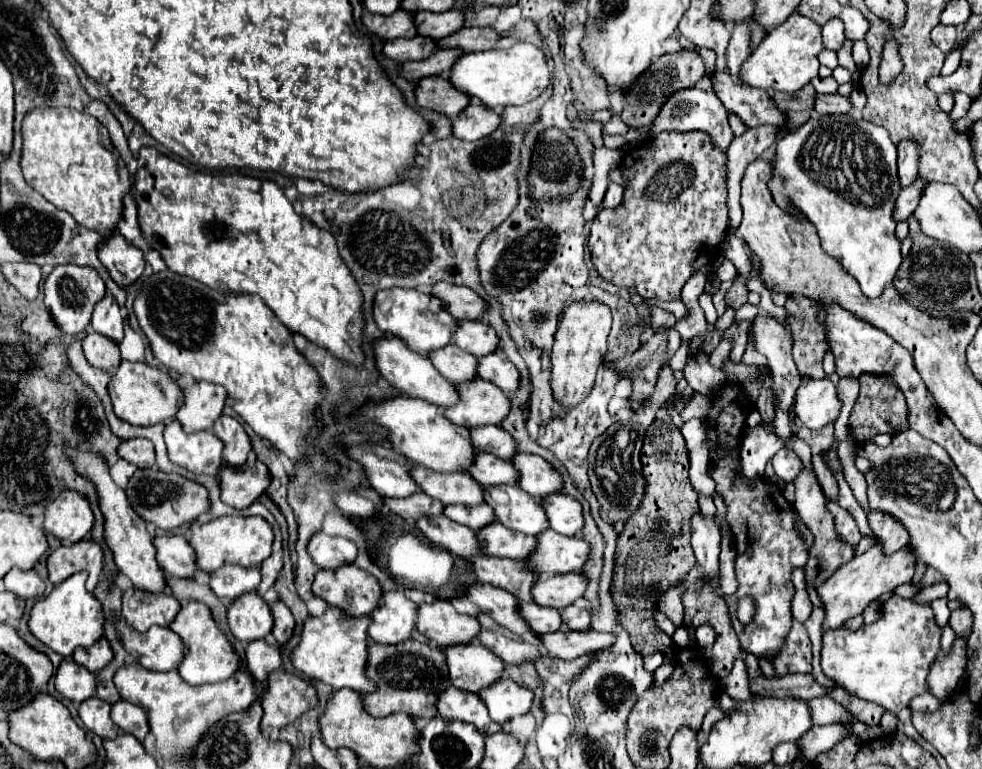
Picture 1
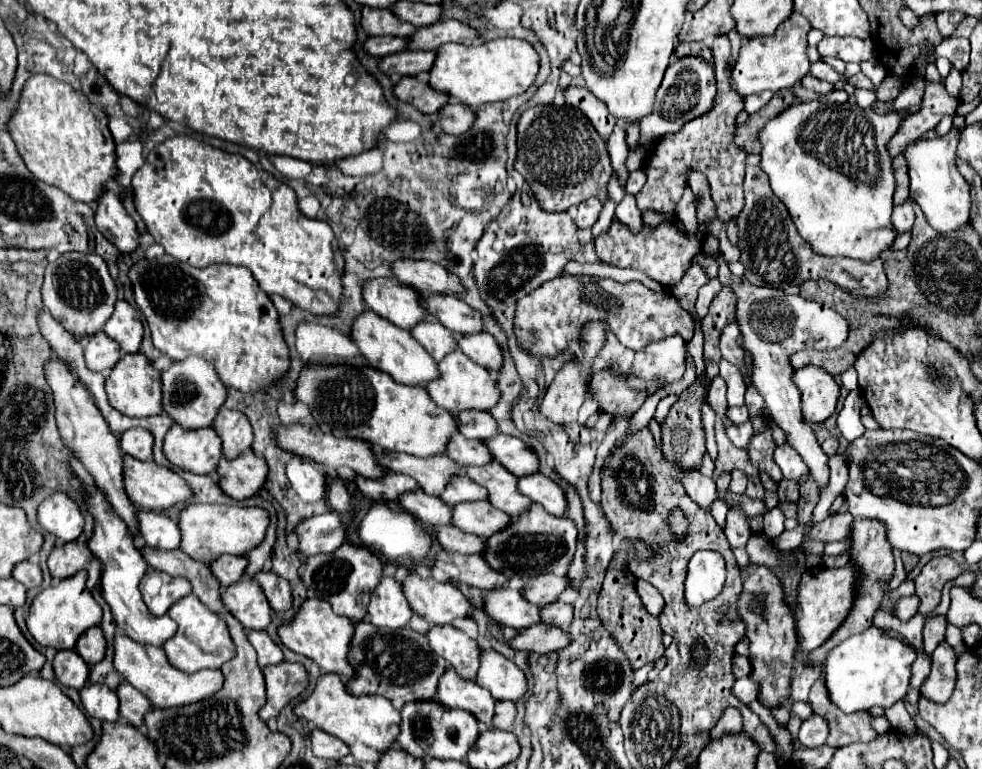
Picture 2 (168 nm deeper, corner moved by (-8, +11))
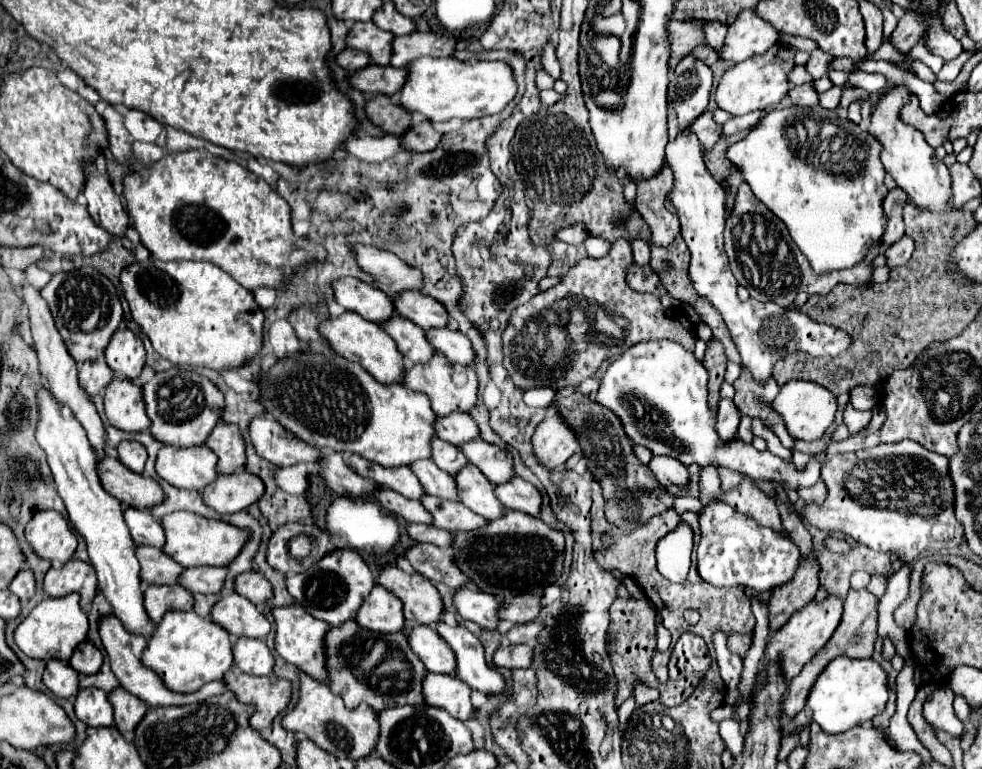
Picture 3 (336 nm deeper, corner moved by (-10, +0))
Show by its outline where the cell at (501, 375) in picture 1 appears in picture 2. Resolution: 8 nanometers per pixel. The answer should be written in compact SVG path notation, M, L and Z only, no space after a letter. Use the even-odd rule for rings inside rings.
M474 333L474 335L464 335L458 341L458 347L462 349L464 355L468 355L474 363L500 371L500 363L504 361L500 345L496 345L496 339L490 333Z

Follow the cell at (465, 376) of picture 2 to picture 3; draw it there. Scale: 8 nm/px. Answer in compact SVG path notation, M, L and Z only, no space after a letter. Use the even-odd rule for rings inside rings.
M436 352L430 358L430 364L412 364L406 368L406 376L402 380L408 388L428 394L432 410L436 416L448 416L450 412L468 412L476 404L476 392L478 392L478 380L472 366L462 364L450 364L442 352Z

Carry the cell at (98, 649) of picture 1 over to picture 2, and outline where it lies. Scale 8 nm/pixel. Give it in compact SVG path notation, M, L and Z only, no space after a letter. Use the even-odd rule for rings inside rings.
M92 627L88 631L84 631L76 643L76 649L80 653L80 657L88 663L88 665L94 665L94 663L100 663L106 655L106 639L104 639L104 633L100 627Z

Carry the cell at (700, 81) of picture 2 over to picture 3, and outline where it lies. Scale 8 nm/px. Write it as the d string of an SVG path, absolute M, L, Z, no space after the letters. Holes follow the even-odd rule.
M688 54L670 74L668 98L678 112L680 128L690 126L708 106L712 90L712 70L696 56Z

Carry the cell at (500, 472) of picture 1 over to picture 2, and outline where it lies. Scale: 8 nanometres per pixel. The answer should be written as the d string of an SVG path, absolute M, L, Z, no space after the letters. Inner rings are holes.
M454 435L452 441L448 443L448 457L454 459L462 467L472 467L472 465L486 465L488 461L494 461L492 453L488 453L486 441L472 441L466 439L464 435Z

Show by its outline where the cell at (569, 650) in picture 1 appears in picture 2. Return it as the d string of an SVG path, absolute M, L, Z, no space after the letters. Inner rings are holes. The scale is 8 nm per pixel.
M538 623L526 629L524 633L518 633L510 643L512 649L524 649L524 651L536 651L536 653L558 651L558 649L564 649L564 645L568 645L568 633L548 623Z

